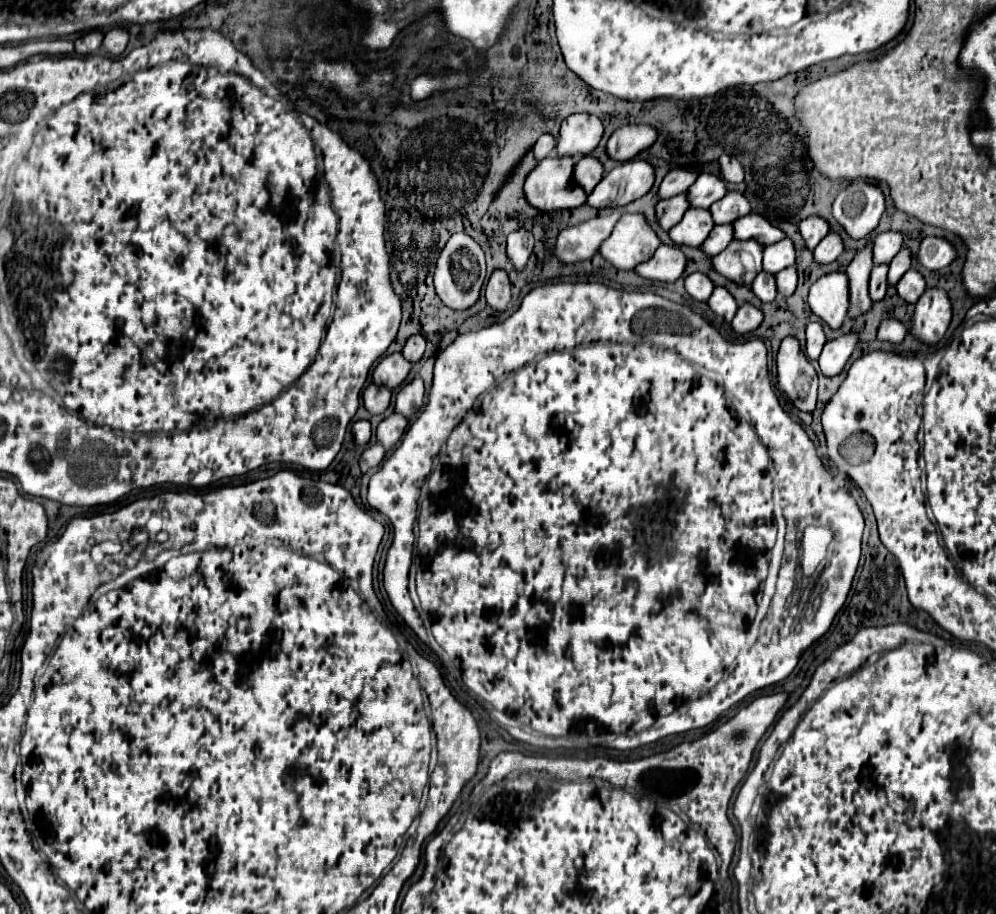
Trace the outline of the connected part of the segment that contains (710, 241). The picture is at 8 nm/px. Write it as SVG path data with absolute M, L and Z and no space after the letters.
M715 225L709 237L703 241L703 247L699 247L705 255L713 257L721 253L729 243L733 241L733 227L731 225Z

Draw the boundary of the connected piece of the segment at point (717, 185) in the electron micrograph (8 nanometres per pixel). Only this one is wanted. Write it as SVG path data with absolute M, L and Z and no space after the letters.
M701 173L697 181L687 191L687 201L691 207L703 207L709 209L711 203L721 199L727 193L725 181L721 177L715 177L711 173Z

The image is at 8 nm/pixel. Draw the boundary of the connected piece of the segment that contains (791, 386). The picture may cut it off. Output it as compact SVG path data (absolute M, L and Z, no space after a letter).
M787 337L777 353L779 387L799 411L813 413L817 407L817 373L803 355L799 341Z

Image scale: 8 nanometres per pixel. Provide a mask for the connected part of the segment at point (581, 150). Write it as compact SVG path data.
M569 115L559 129L555 157L571 157L573 161L589 155L603 137L603 123L595 115Z

